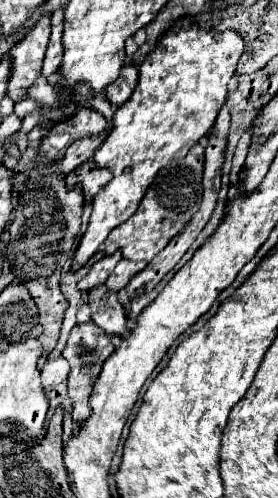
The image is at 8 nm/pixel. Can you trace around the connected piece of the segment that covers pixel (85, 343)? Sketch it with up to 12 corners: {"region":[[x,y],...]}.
{"region":[[76,325],[64,357],[74,423],[90,415],[92,387],[112,355],[112,335]]}

